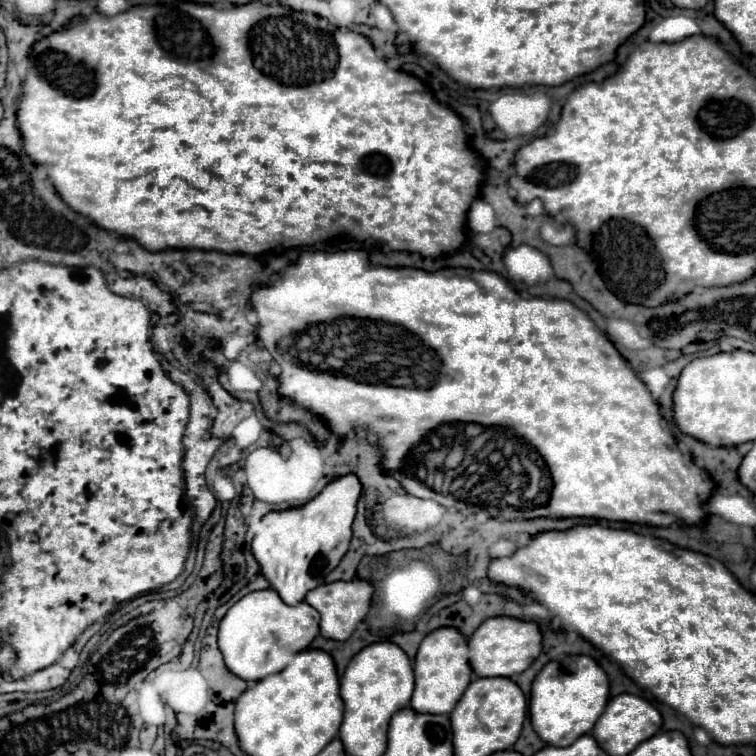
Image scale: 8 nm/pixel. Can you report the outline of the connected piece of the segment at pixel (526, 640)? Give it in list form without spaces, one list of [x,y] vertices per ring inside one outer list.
[[[507,616],[485,620],[469,638],[469,666],[475,676],[503,676],[511,678],[527,670],[541,654],[541,632],[535,622],[523,622]]]

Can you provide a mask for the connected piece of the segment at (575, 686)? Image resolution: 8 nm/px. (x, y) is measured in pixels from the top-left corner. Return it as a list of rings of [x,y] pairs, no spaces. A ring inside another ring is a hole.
[[[567,656],[549,662],[531,682],[529,718],[537,736],[553,746],[573,744],[577,736],[589,734],[597,716],[605,710],[609,700],[609,680],[603,668],[589,656]]]

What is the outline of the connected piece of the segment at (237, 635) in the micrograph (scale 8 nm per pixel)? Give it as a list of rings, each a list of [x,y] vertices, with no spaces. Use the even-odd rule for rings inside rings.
[[[271,588],[257,590],[235,602],[221,620],[217,646],[225,656],[225,666],[241,680],[263,680],[281,672],[289,660],[305,650],[319,634],[319,612],[307,602],[287,606]]]

